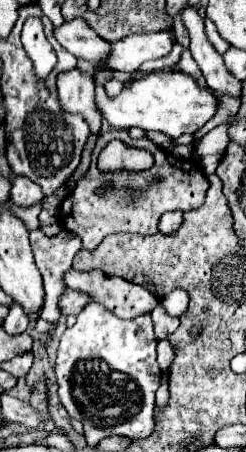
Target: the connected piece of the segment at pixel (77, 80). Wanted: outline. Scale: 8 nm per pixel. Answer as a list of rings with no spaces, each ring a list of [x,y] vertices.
[[[79,69],[61,73],[57,79],[61,109],[65,109],[67,113],[77,113],[85,117],[91,131],[97,133],[101,127],[101,113],[97,113],[93,89],[95,89],[93,77],[81,73]]]

